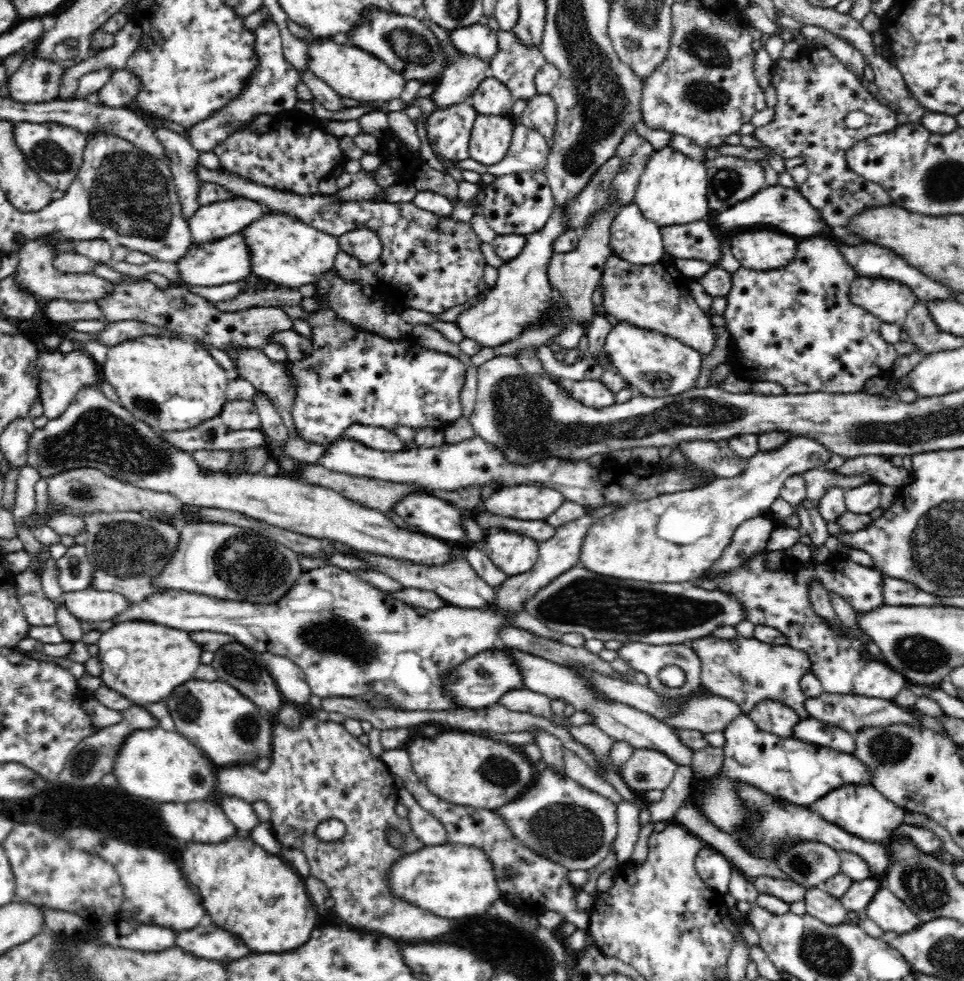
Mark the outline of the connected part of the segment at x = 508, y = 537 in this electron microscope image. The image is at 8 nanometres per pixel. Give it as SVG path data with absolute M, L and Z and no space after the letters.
M488 530L480 547L492 563L509 577L528 572L539 556L538 543L530 536L505 530Z

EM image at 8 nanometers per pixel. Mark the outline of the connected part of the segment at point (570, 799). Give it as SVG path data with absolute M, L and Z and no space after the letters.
M550 769L513 801L494 810L524 846L569 870L598 867L612 850L617 836L616 806L609 798L579 786L564 773Z

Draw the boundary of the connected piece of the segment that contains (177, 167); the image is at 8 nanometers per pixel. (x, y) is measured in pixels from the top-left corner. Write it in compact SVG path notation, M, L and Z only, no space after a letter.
M158 126L153 133L164 146L166 159L170 161L169 168L176 185L178 199L182 205L182 215L188 220L201 207L197 196L202 180L197 177L195 169L200 152L193 148L186 137L168 128Z

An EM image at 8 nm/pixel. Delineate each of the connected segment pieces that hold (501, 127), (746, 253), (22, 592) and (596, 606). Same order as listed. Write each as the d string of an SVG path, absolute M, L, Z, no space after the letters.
M477 115L470 130L469 154L480 164L498 164L512 143L515 120L510 116Z
M774 232L736 234L729 242L731 251L744 268L770 270L782 268L796 256L796 238L780 236Z
M24 571L15 574L16 592L24 616L31 626L57 625L54 602L50 600L41 585L40 574Z
M580 565L554 578L524 605L536 620L560 635L578 633L586 641L616 640L623 644L690 644L693 639L711 636L718 627L736 627L745 619L738 600L718 589L708 591L696 585L682 588L680 584L644 584L636 580L606 578Z

